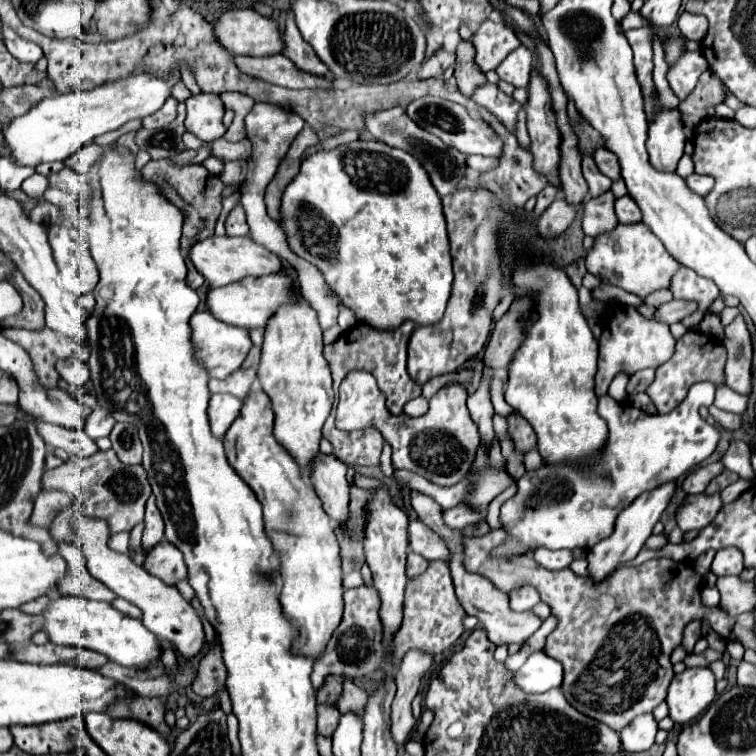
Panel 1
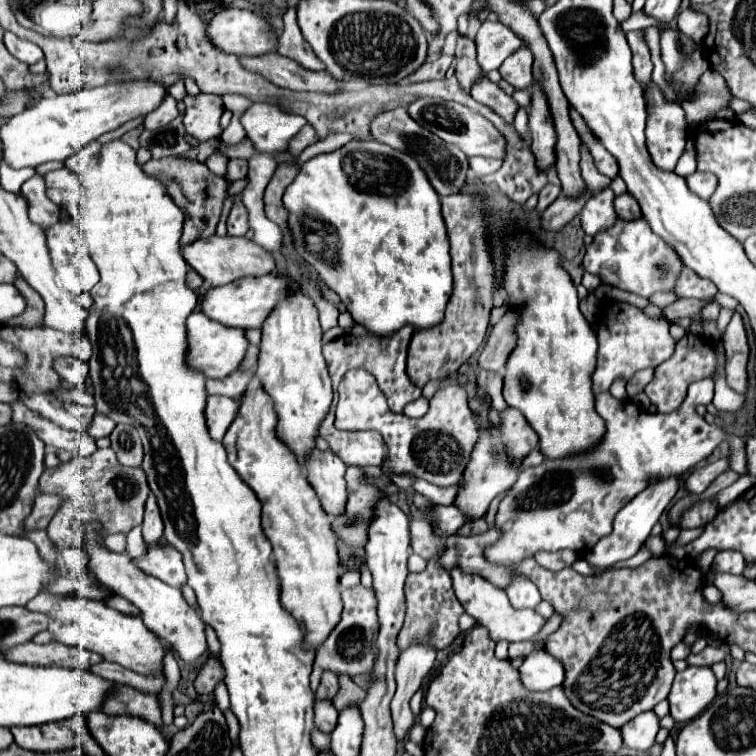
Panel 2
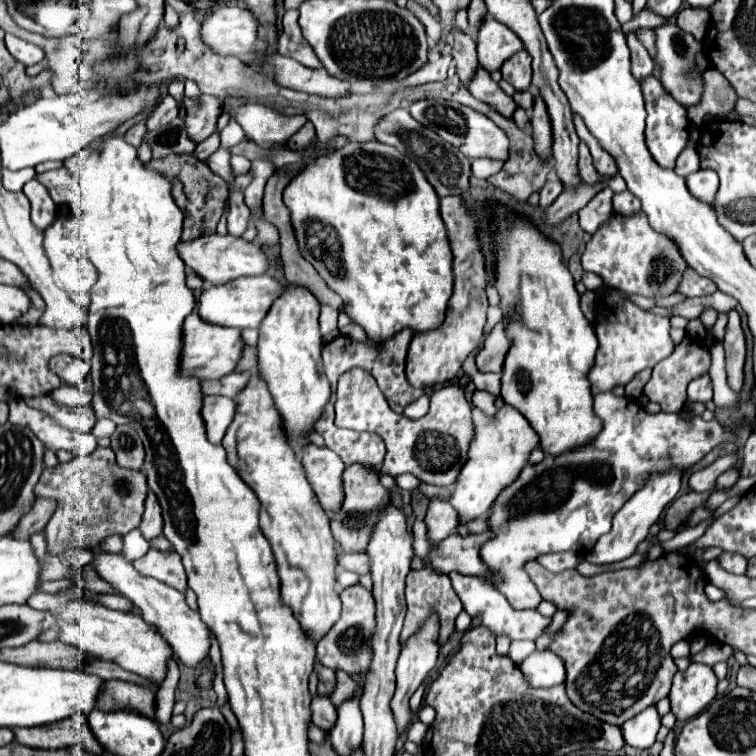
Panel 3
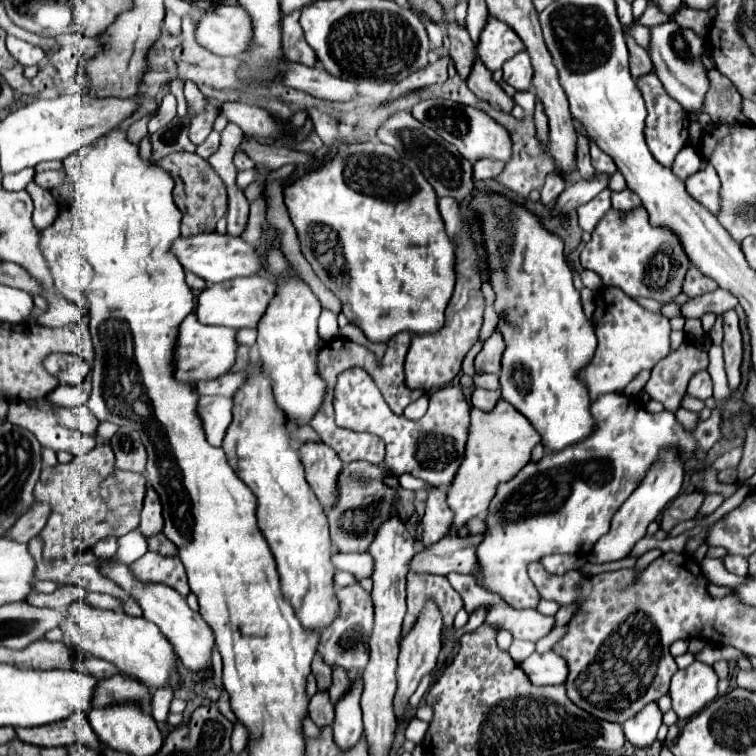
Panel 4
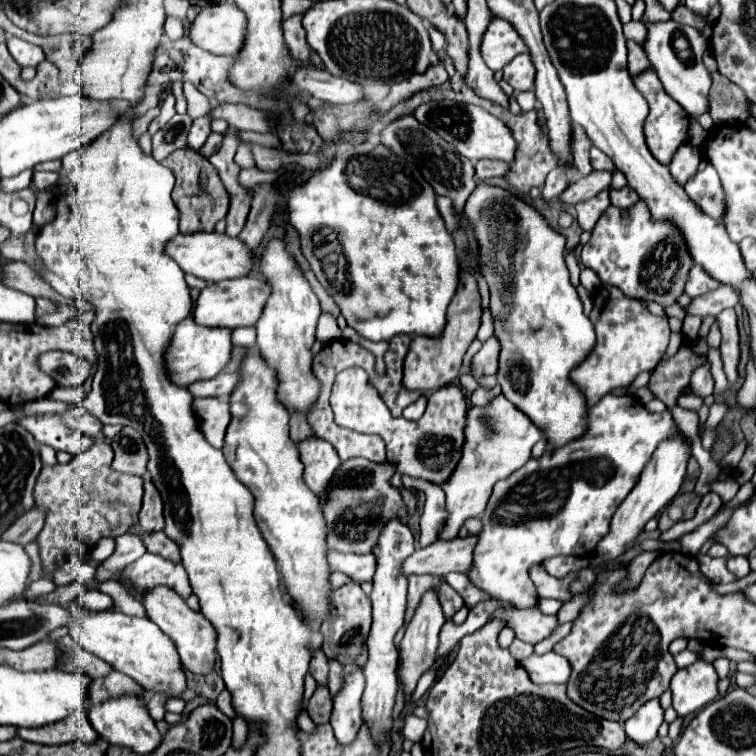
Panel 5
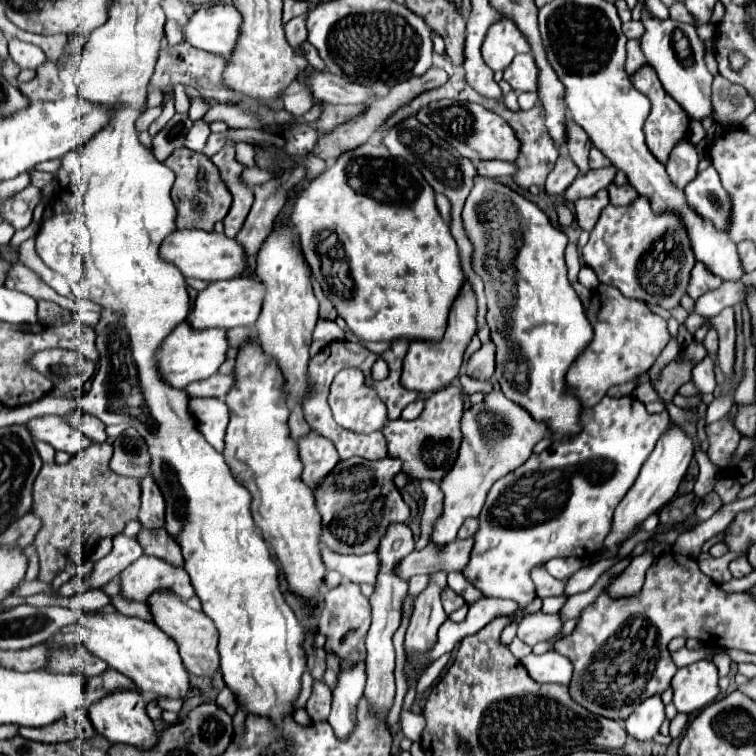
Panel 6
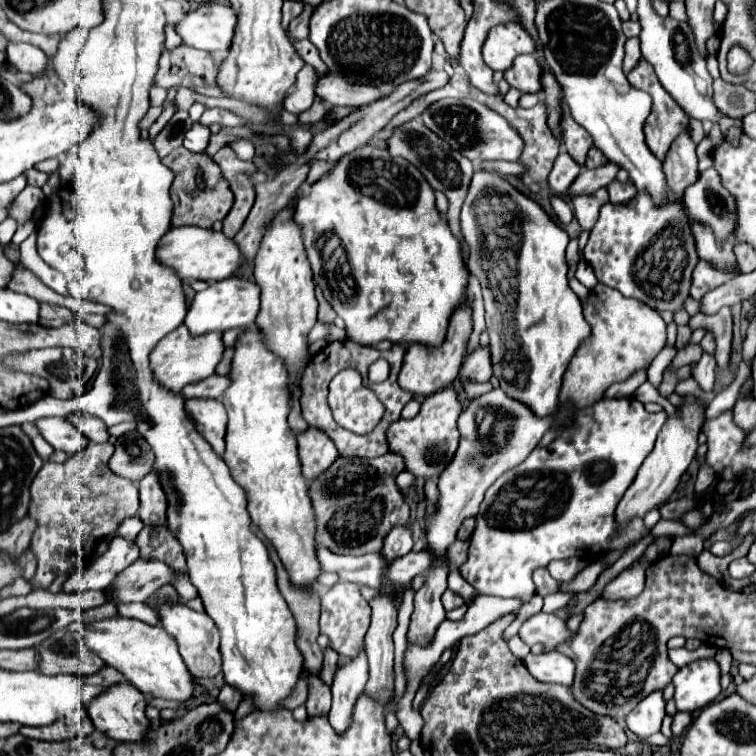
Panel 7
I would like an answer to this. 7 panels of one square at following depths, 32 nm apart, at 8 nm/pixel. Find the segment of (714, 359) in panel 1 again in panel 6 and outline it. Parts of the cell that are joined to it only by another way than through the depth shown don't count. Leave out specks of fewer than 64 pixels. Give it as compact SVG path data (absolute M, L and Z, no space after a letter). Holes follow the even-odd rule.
M678 360L670 362L664 368L664 372L660 374L660 380L654 382L654 388L660 394L660 398L666 402L672 402L672 396L676 394L678 386L682 386L684 382L690 380L692 368L694 368L692 362L678 362Z

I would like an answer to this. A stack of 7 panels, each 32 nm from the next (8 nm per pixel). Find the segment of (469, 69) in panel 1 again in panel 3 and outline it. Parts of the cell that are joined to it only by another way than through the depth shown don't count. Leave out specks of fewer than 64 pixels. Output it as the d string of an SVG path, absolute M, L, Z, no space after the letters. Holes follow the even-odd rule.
M454 28L454 46L452 46L452 58L456 62L456 74L464 84L474 76L478 68L478 58L476 58L476 42L462 30Z

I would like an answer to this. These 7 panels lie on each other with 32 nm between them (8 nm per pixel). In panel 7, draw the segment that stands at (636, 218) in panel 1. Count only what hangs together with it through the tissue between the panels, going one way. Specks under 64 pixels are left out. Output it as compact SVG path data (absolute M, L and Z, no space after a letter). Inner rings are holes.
M614 178L612 184L608 184L608 192L610 192L610 200L614 204L618 204L618 202L624 202L624 200L630 200L638 190L636 190L636 186L630 180L628 182L618 182Z

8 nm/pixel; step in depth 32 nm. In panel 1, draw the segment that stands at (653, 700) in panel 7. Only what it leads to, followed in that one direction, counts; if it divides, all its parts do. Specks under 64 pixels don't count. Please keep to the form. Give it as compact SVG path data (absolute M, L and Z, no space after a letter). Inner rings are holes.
M652 714L636 716L636 720L632 720L632 722L628 724L628 728L624 728L624 730L620 732L622 748L628 750L628 752L650 750L650 746L654 744L656 732L658 732L658 722L654 720Z

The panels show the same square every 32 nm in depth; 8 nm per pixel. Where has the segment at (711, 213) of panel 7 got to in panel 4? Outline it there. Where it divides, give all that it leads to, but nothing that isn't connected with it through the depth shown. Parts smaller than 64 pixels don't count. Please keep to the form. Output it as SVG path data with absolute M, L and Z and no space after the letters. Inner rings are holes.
M706 166L686 180L688 194L714 216L720 212L720 178L712 166Z

